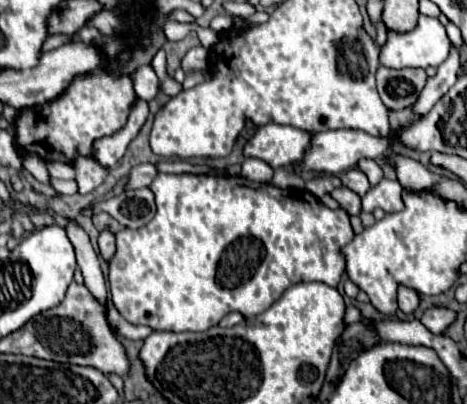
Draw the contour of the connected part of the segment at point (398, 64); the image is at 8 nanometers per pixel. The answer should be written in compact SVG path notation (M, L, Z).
M420 16L418 26L410 32L396 34L388 32L388 42L386 46L380 48L380 64L388 68L428 68L428 66L440 66L448 58L450 50L450 40L446 36L444 26L440 24L438 18L428 18Z

